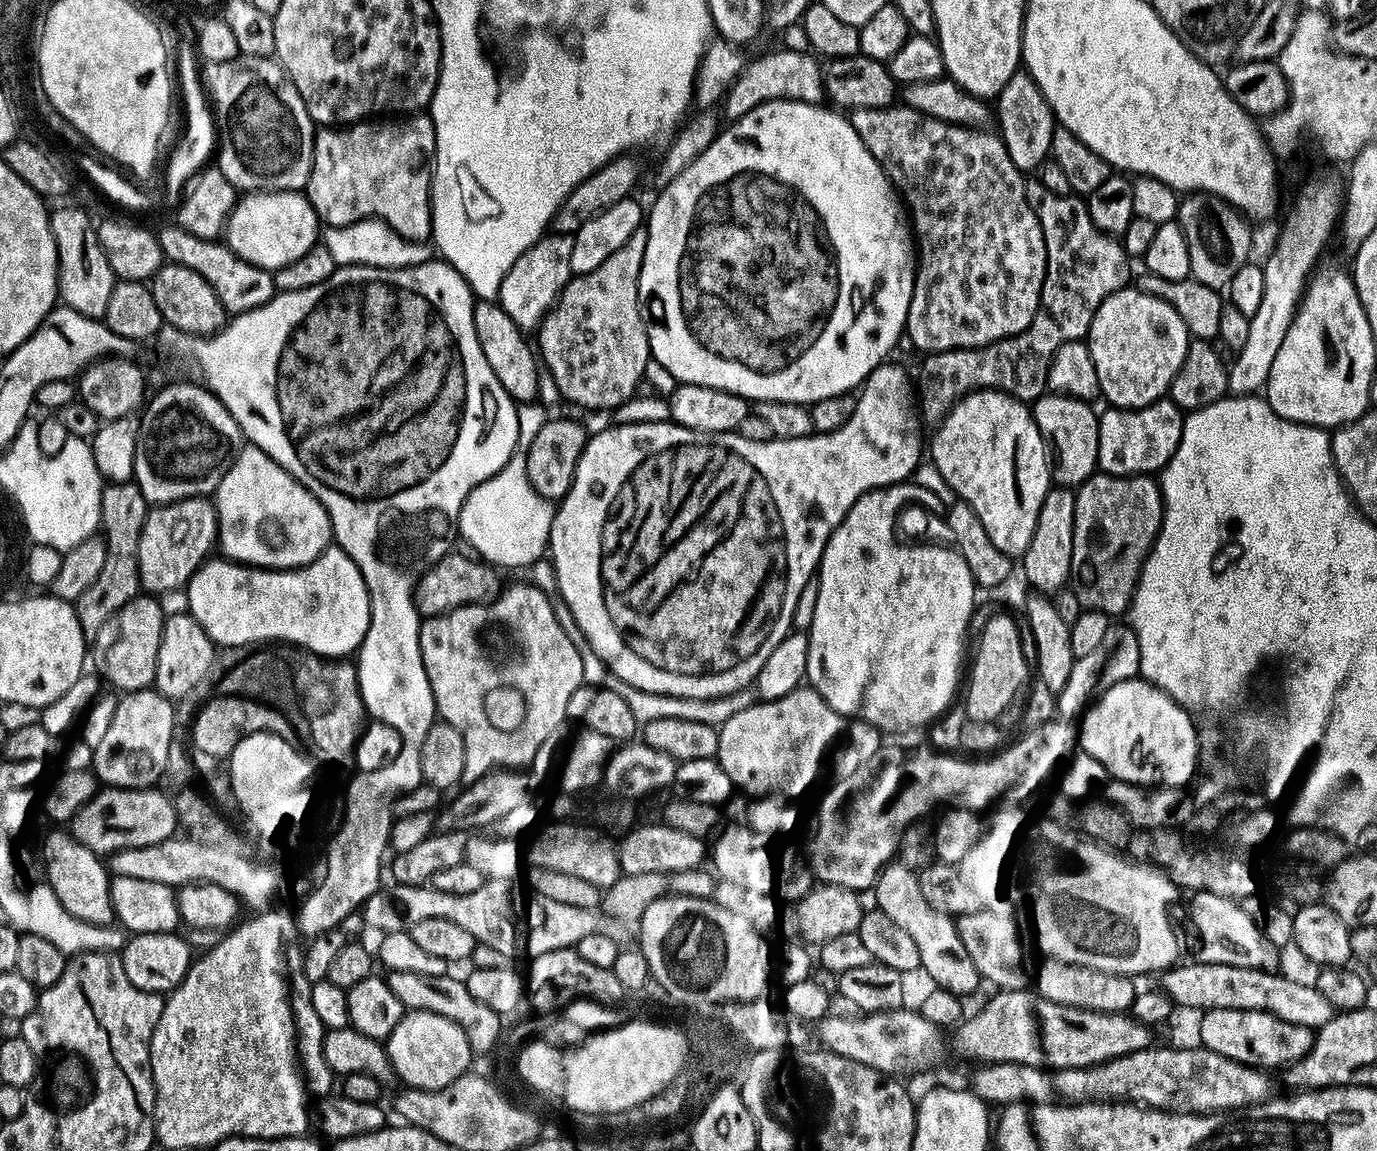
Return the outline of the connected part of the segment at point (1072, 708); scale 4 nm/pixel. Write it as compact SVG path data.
M1124 622L1109 623L1102 642L1090 654L1076 658L1070 666L1070 678L1066 678L1066 686L1056 693L1057 713L1064 718L1079 717L1088 711L1096 697L1110 690L1110 686L1118 686L1118 682L1135 680L1139 676L1140 647L1136 631Z

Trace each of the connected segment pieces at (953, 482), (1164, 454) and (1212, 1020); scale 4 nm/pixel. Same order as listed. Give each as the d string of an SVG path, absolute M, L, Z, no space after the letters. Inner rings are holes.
M977 390L969 392L967 396L960 397L952 409L945 414L944 419L940 421L936 432L932 436L932 464L936 467L936 472L957 492L959 499L968 504L978 514L982 526L986 526L986 534L990 534L990 542L1002 550L1002 554L1013 558L1023 557L1024 552L1030 546L1030 538L1034 538L1034 526L1038 522L1038 510L1042 510L1042 502L1046 498L1050 487L1050 456L1046 451L1044 440L1040 436L1040 431L1036 425L1036 420L1032 417L1029 405L1023 400L1016 399L1015 396L1009 396L1006 392L999 390Z
M1161 398L1147 404L1145 408L1114 408L1111 406L1105 407L1105 412L1099 413L1100 429L1098 430L1098 468L1101 473L1110 476L1134 476L1137 474L1156 474L1159 473L1170 462L1170 458L1174 454L1174 450L1178 450L1178 442L1182 438L1182 430L1184 429L1185 413L1180 411L1180 408L1170 398Z
M1212 1010L1202 1020L1202 1045L1214 1054L1222 1054L1240 1064L1250 1064L1261 1070L1279 1069L1293 1064L1312 1049L1313 1029L1296 1026L1274 1014L1246 1010Z

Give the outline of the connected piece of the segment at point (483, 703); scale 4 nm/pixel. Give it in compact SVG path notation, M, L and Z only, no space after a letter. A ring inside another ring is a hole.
M512 584L503 592L504 589L487 602L463 604L462 607L452 608L449 612L442 613L441 616L429 616L420 626L420 653L426 670L426 678L432 687L439 719L445 724L454 726L454 730L458 730L458 734L462 734L462 742L466 742L466 766L462 770L462 781L465 785L478 782L478 778L497 770L527 769L532 763L534 754L538 754L538 746L542 746L542 742L546 742L546 738L550 738L550 734L554 734L556 729L565 723L566 702L570 702L570 694L574 694L574 690L578 690L586 680L584 660L580 657L575 642L568 637L567 630L560 625L560 620L556 617L556 612L552 609L547 594L532 584ZM510 626L514 628L512 634L518 636L518 644L514 638L512 638L512 642L508 640Z

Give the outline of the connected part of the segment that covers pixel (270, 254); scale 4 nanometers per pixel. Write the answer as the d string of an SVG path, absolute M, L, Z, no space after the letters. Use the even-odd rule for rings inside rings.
M303 191L250 192L241 195L222 233L228 249L254 266L275 270L302 258L318 243L322 224Z

